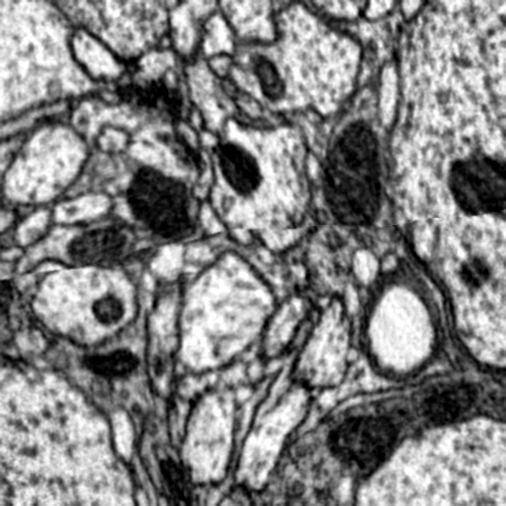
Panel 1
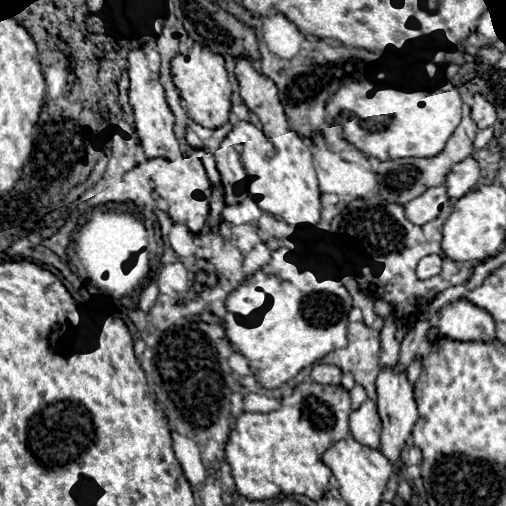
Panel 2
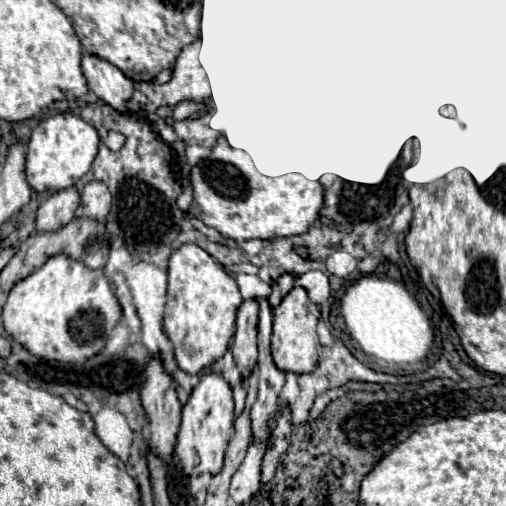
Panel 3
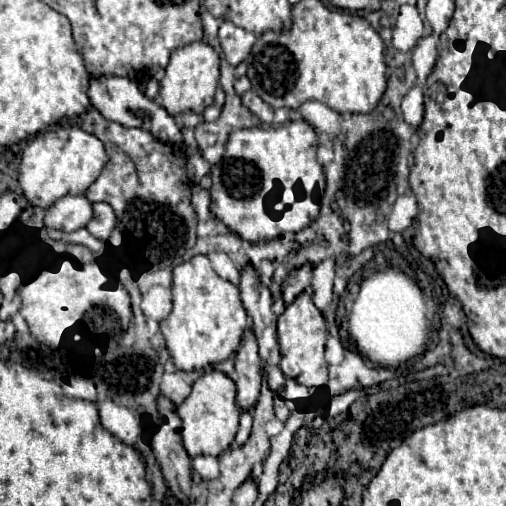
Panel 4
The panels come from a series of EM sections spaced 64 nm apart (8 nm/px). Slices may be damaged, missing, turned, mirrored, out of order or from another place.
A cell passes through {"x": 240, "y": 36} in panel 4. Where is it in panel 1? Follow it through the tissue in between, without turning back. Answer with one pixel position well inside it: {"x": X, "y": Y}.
{"x": 219, "y": 39}

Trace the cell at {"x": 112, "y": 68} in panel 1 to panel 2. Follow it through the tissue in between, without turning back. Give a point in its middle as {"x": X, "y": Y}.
{"x": 459, "y": 318}

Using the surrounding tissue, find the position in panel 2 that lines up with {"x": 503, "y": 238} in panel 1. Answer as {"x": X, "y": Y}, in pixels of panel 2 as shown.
{"x": 51, "y": 380}

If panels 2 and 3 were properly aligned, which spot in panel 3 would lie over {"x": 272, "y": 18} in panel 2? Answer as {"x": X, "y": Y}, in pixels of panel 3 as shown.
{"x": 113, "y": 454}

